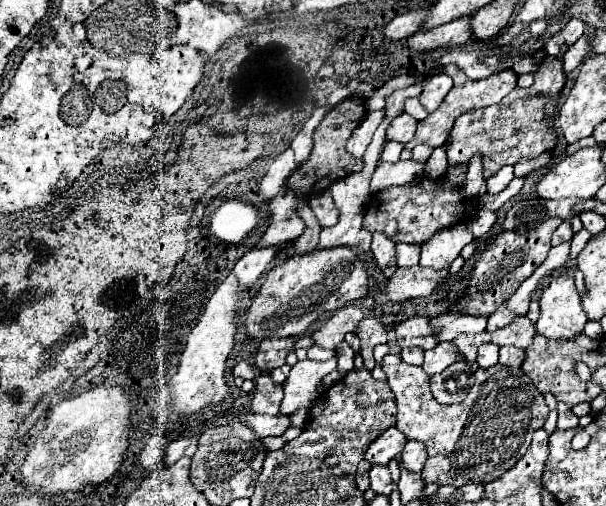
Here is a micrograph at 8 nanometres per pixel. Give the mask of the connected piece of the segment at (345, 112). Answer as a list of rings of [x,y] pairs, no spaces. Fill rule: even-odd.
[[[345,99],[343,103],[339,103],[335,109],[331,109],[325,119],[319,123],[319,127],[315,129],[313,133],[313,141],[315,141],[315,147],[309,155],[309,159],[305,163],[301,163],[295,173],[289,177],[287,181],[287,187],[295,193],[295,199],[297,199],[297,215],[305,221],[305,231],[303,235],[299,235],[291,247],[295,253],[303,255],[303,253],[311,253],[315,251],[317,247],[317,241],[319,241],[319,233],[321,233],[321,227],[317,223],[317,219],[313,219],[313,211],[309,207],[309,199],[313,199],[313,195],[317,195],[317,191],[325,191],[329,185],[333,185],[337,179],[349,175],[349,173],[355,173],[355,171],[361,171],[363,167],[363,161],[361,159],[353,159],[351,155],[345,155],[345,143],[349,139],[349,135],[353,133],[353,129],[357,127],[357,123],[361,123],[361,119],[365,117],[365,107],[363,107],[363,99]]]

